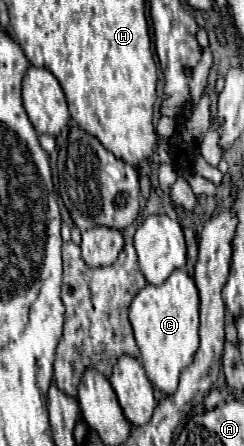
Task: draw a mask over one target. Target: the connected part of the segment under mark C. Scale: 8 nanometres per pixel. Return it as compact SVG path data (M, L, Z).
M176 269L162 285L146 285L132 299L130 325L150 383L162 393L172 395L178 387L180 371L190 365L198 349L198 289L194 279Z

